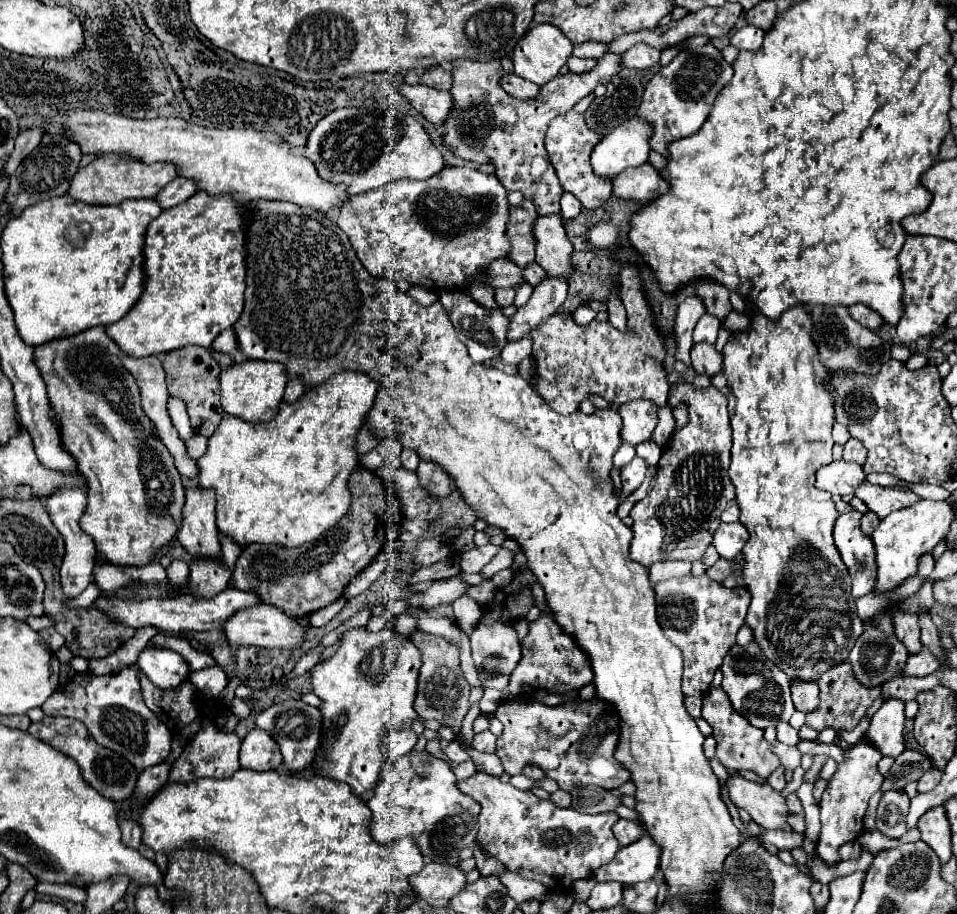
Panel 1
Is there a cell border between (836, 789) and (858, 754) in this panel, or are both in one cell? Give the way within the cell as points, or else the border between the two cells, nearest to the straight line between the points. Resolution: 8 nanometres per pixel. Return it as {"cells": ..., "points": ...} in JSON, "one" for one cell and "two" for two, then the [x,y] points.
{"cells":"one","points":[[838,783]]}

